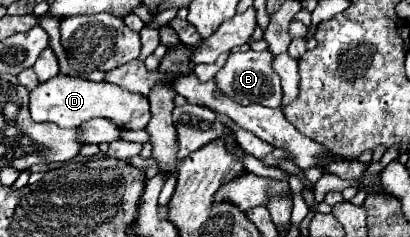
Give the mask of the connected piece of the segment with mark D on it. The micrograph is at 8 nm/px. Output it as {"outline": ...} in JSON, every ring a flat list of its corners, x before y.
{"outline":[[58,74,52,80,38,84,30,92,30,110,34,122,54,122,62,128,80,126,92,118,102,116,114,120,120,128,142,130,150,120,150,104,146,96,132,94,108,82,92,82,86,78,66,76,66,74]]}

